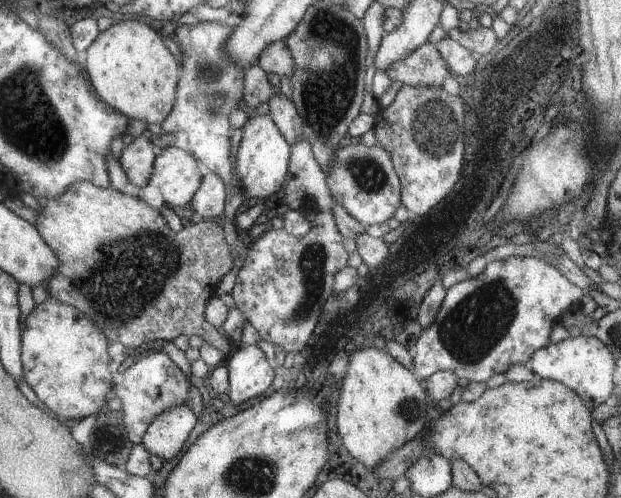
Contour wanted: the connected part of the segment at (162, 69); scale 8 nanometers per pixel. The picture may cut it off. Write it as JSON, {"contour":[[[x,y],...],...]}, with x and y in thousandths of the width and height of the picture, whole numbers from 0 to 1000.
{"contour":[[[208,36],[182,46],[159,66],[132,118],[138,145],[145,145],[142,157],[151,161],[150,177],[158,177],[156,193],[184,221],[235,251],[259,251],[274,233],[285,185],[287,129],[248,56]]]}

